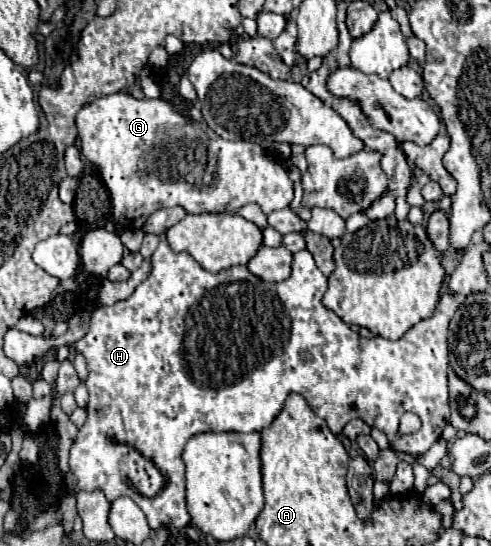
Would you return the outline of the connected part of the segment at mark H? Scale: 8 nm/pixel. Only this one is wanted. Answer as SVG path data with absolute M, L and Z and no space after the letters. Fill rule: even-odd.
M162 232L160 234L160 244L156 248L156 252L152 254L152 272L150 276L132 292L130 298L122 300L122 302L116 302L112 306L98 306L92 316L90 316L90 330L84 338L80 338L78 342L74 342L70 348L74 352L80 352L84 358L86 358L86 364L88 364L88 380L86 380L86 388L90 392L90 400L88 400L88 418L86 418L86 424L80 428L78 432L78 438L74 440L72 444L72 450L70 450L70 470L76 478L76 486L78 490L104 490L106 498L108 500L116 500L120 496L130 496L134 498L134 502L142 508L142 512L146 514L148 518L148 524L152 530L158 530L162 526L176 526L176 528L184 528L186 524L190 524L190 514L186 510L186 476L184 476L184 462L182 462L182 450L184 450L184 444L188 442L188 438L192 438L194 434L200 434L200 432L254 432L254 430L264 430L272 424L272 420L280 414L286 398L290 392L302 392L304 400L308 402L308 406L320 416L326 420L328 428L334 432L334 434L340 434L344 430L344 426L354 420L354 418L362 418L368 426L372 428L378 428L380 432L384 432L392 444L394 450L400 450L400 452L406 452L406 454L424 454L442 434L446 422L450 422L450 408L448 408L448 346L446 346L446 334L448 334L448 324L454 316L454 312L458 310L460 302L452 296L452 294L442 294L440 296L440 302L436 306L436 314L432 318L426 318L418 324L414 324L400 340L386 340L382 336L374 336L374 338L362 338L358 332L352 332L350 326L338 318L332 310L324 308L322 304L322 296L326 292L326 284L328 284L328 278L318 270L318 266L314 264L314 258L308 250L302 250L298 254L294 254L294 262L292 262L292 274L288 280L280 282L280 284L266 284L264 280L258 280L254 274L248 272L246 266L232 266L228 270L222 270L218 274L210 274L206 270L200 268L200 264L190 256L190 254L174 254L172 248L168 246L166 242L166 234ZM404 412L414 412L420 416L422 420L422 428L414 434L400 434L400 418ZM104 440L112 440L112 442L118 442L118 444L128 444L132 448L136 448L142 456L146 456L154 466L158 466L158 470L162 472L162 476L166 478L166 484L164 488L160 490L160 494L152 496L152 498L146 498L142 496L136 488L132 488L126 480L110 480L110 442L102 442Z

